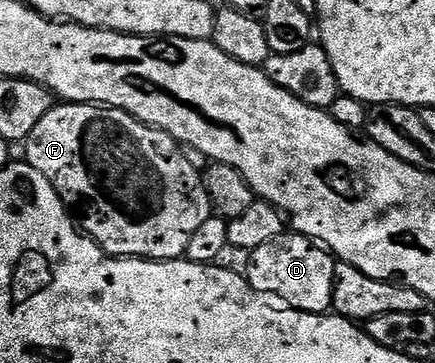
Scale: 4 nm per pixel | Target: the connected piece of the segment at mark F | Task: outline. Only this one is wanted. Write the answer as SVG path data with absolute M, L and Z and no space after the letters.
M55 104L54 109L48 111L48 115L40 119L40 123L36 123L36 127L24 142L24 148L26 148L25 164L36 167L36 171L40 171L40 175L44 175L48 183L52 183L52 187L58 192L66 208L76 218L82 232L91 237L111 257L136 257L143 261L177 261L185 258L186 248L192 240L192 234L204 223L204 219L212 215L208 191L202 182L202 173L186 158L187 150L164 130L153 129L151 125L140 123L140 119L119 109L107 109L105 105Z

